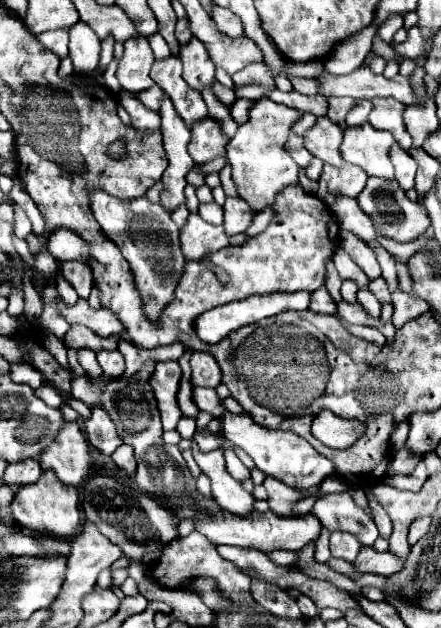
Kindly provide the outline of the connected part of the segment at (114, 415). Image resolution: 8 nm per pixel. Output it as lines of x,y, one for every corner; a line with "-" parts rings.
42,330
42,346
48,350
62,368
66,368
72,376
72,390
70,394
74,398
80,398
86,402
86,406
100,404
108,410
112,422
116,424
116,430
124,444
134,448
134,456
138,462
136,468
136,484
140,490
148,492
154,496
162,506
170,508
176,512
180,518
198,518
196,530
204,536
208,536
210,542
216,544
232,544
232,546
242,546
242,548
258,548
262,552
272,552
272,550
300,550
304,544
310,540
318,538
320,534
320,520
314,514
304,514
304,516
276,516
272,510
268,512
256,512
252,510
248,516
234,516
226,510
222,510
214,498
204,498
196,490
196,480
190,476
188,466
180,454
180,450
170,444
164,444
162,438
156,436
156,428
162,428
160,414
156,408
156,400
152,396
148,378
154,372
154,362
146,362
140,372
126,380
112,382
106,388
94,388
84,376
74,376
74,370
68,364
66,358
66,346
60,338
56,338
50,330

